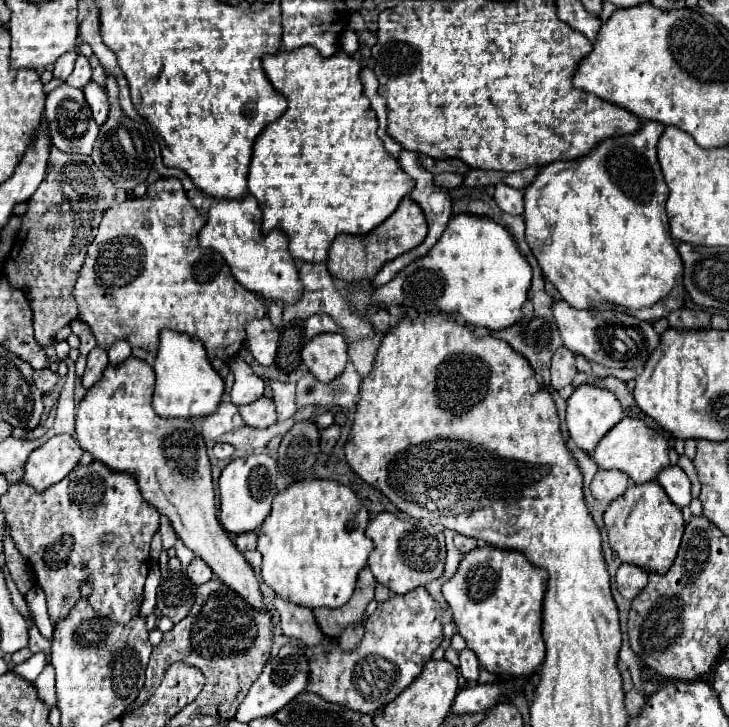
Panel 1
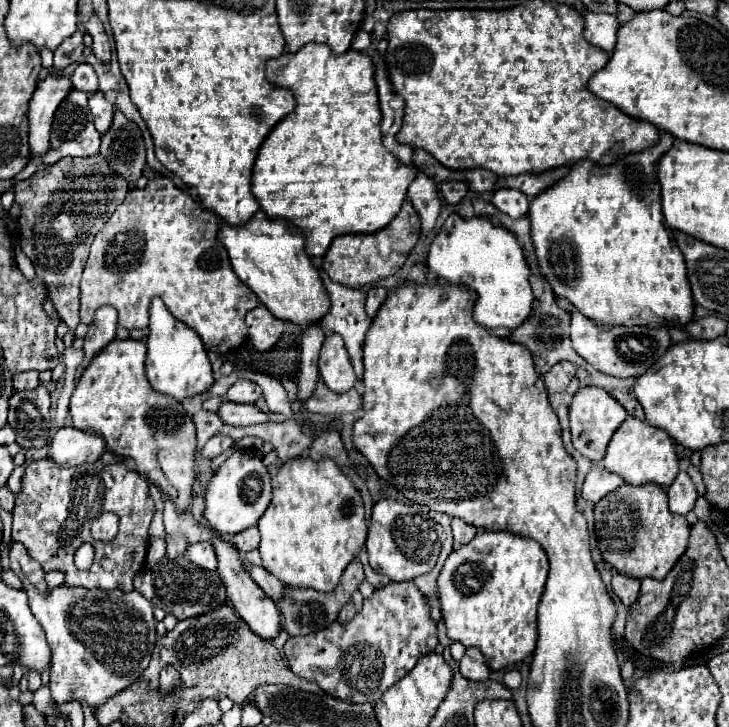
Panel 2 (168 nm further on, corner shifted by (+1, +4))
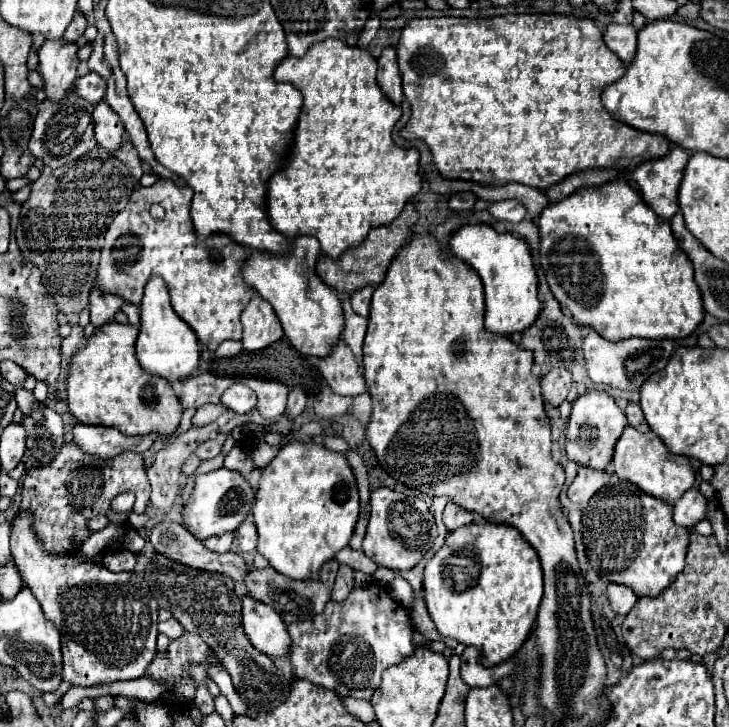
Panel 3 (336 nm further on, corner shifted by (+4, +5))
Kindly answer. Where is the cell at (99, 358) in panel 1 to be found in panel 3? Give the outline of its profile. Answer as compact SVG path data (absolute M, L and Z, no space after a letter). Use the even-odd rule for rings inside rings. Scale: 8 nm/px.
M96 287L90 291L90 321L96 327L102 327L104 323L114 319L114 313L122 307L124 299L118 295L104 295L102 291L96 291Z

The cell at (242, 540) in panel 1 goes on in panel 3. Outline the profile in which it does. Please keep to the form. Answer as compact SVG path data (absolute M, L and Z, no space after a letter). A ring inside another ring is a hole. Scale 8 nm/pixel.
M246 519L238 529L236 529L236 539L242 551L254 551L256 543L258 543L258 533L256 533L256 525L250 519Z

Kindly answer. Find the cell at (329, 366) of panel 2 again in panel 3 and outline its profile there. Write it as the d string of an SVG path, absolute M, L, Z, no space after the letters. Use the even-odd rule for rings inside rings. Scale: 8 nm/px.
M340 341L326 359L320 359L318 367L336 395L356 397L368 391L362 369L344 341Z

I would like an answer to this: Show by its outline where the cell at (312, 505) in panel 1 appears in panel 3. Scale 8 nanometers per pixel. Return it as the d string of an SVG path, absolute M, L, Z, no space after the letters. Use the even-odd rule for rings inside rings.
M290 441L282 445L276 457L262 469L252 517L260 531L260 555L264 555L278 573L292 579L316 577L320 567L348 545L358 521L358 489L350 463L342 453L330 451L314 441Z

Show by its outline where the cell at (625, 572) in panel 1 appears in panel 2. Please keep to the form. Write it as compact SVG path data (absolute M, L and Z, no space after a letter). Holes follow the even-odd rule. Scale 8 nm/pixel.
M617 572L617 574L613 576L613 592L621 598L621 602L623 602L625 606L629 606L629 604L633 604L635 598L637 598L637 592L639 592L639 580Z

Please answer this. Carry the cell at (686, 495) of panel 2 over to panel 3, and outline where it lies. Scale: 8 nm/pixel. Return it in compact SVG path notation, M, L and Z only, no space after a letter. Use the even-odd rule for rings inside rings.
M694 487L674 503L674 521L686 529L694 529L696 523L706 519L706 507L704 495Z

